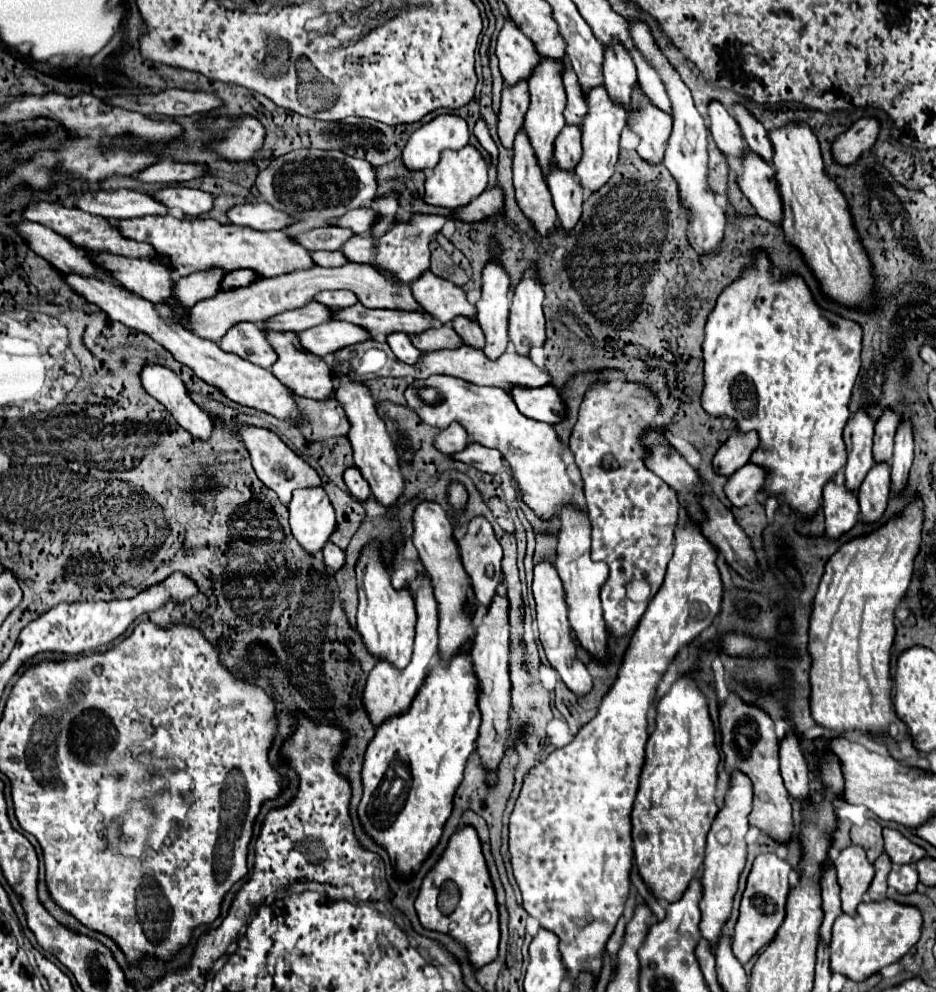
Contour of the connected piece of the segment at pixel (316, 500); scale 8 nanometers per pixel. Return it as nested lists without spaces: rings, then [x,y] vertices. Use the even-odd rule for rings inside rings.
[[[323,487],[297,489],[289,503],[291,533],[307,555],[317,555],[335,531],[335,511]]]

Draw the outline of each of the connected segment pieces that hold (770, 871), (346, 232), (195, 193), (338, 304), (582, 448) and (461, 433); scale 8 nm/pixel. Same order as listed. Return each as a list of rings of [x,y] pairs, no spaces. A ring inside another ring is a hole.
[[[763,853],[753,861],[753,869],[747,879],[747,887],[741,899],[739,909],[739,921],[735,925],[733,935],[733,955],[739,959],[741,965],[745,965],[759,949],[769,945],[769,941],[775,937],[777,929],[781,927],[785,919],[785,903],[789,895],[789,873],[791,865],[783,859],[779,859],[775,853]]]
[[[319,227],[319,229],[311,229],[307,233],[299,233],[295,237],[291,237],[295,243],[303,245],[309,251],[317,251],[317,249],[325,249],[325,251],[337,251],[341,249],[341,245],[351,237],[351,229],[343,229],[343,227]]]
[[[165,187],[153,193],[155,199],[169,209],[177,207],[189,217],[199,217],[205,215],[213,207],[213,195],[199,191],[199,189],[189,189],[189,187]]]
[[[323,291],[323,293],[319,293],[319,297],[315,297],[315,301],[323,303],[331,309],[343,309],[343,307],[355,305],[357,297],[351,291]]]
[[[607,383],[593,385],[579,409],[579,421],[571,433],[569,447],[575,455],[575,463],[581,469],[581,477],[585,481],[585,497],[589,507],[589,521],[591,521],[591,559],[603,561],[609,567],[609,577],[601,587],[601,603],[603,603],[603,617],[607,623],[607,631],[613,637],[623,637],[635,629],[639,617],[645,613],[647,603],[633,603],[625,595],[625,587],[633,579],[645,579],[651,585],[651,595],[659,591],[663,583],[667,563],[673,557],[673,531],[679,517],[679,499],[665,485],[661,477],[649,471],[643,463],[643,445],[639,445],[645,425],[653,425],[663,429],[657,423],[659,417],[659,401],[657,397],[639,383],[623,383],[619,393],[609,391]]]
[[[453,423],[447,429],[439,431],[439,435],[433,437],[433,443],[437,449],[441,449],[441,453],[453,455],[453,453],[465,449],[465,445],[469,443],[469,435],[465,433],[465,429],[459,423]]]

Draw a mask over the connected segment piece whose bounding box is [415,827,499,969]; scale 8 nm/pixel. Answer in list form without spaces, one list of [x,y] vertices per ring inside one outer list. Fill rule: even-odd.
[[[463,827],[459,829],[443,857],[437,861],[437,865],[433,867],[433,871],[429,871],[429,875],[425,877],[419,897],[415,901],[415,909],[419,915],[419,921],[425,929],[429,931],[439,931],[439,933],[447,933],[451,935],[457,943],[461,943],[467,951],[467,959],[475,969],[481,969],[483,965],[495,961],[497,957],[497,945],[499,945],[499,913],[497,913],[497,905],[495,905],[495,891],[489,879],[489,871],[481,853],[481,845],[479,845],[479,837],[475,833],[473,827]],[[445,881],[453,881],[459,887],[461,899],[457,909],[451,915],[443,915],[437,907],[437,897],[439,897],[439,889],[443,887]],[[489,911],[491,913],[491,921],[487,925],[479,925],[477,919]]]

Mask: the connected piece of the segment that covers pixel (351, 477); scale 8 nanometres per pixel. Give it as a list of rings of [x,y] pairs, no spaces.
[[[351,467],[351,469],[345,471],[343,477],[345,477],[345,485],[347,485],[351,497],[355,501],[359,501],[359,503],[365,503],[369,499],[369,495],[371,495],[371,489],[369,489],[367,481],[359,475],[359,469],[357,467]]]

